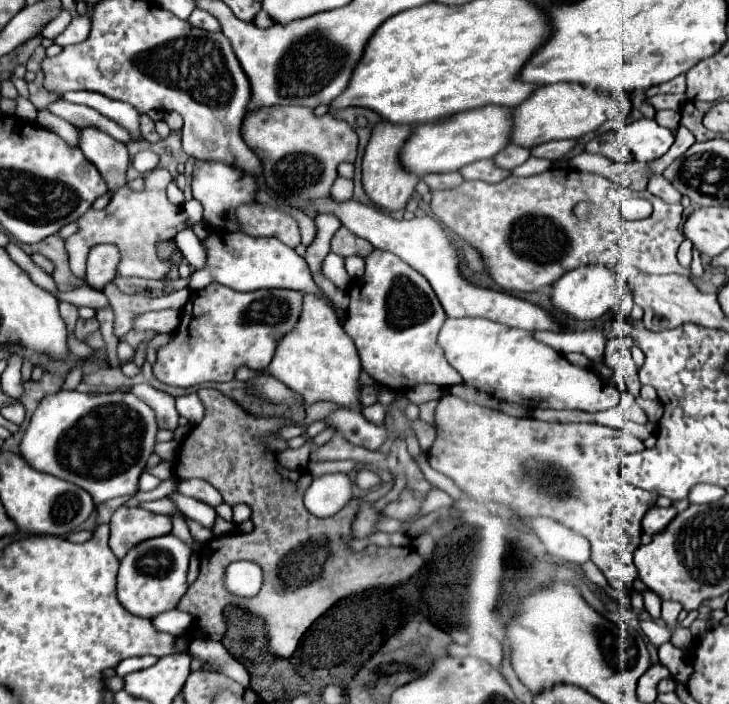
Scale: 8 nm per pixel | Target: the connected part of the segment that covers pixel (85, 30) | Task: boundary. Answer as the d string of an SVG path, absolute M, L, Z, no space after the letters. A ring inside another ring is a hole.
M86 3L86 13L84 15L76 15L72 17L70 25L54 39L54 43L66 47L66 45L74 45L80 43L88 37L90 33L90 23L92 23L92 13L94 13L94 3Z

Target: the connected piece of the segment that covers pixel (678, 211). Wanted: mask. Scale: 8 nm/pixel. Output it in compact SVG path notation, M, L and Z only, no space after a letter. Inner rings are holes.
M548 169L548 171L542 171L542 173L532 175L532 177L514 177L514 175L510 175L508 179L504 179L502 183L496 183L496 185L484 183L484 181L464 181L460 187L450 189L450 191L432 191L430 207L432 207L432 213L434 213L448 229L452 229L456 235L460 235L462 239L466 239L472 247L476 247L476 249L482 253L484 263L486 263L486 267L488 267L488 271L490 271L490 275L492 275L492 279L494 279L504 291L508 291L508 293L512 293L512 291L536 291L536 289L540 289L540 287L544 287L544 285L552 285L556 279L560 279L560 277L562 277L566 271L570 271L570 269L576 269L576 267L582 267L582 265L598 265L598 263L604 265L604 263L614 263L614 261L634 263L634 267L638 267L638 269L642 269L642 271L646 271L646 273L658 273L658 275L662 275L662 273L680 273L680 275L688 275L688 277L692 279L690 271L684 269L684 267L678 263L678 259L676 259L676 249L678 249L678 245L684 241L682 233L678 231L680 219L682 219L682 203L664 203L662 199L656 199L656 197L654 197L652 193L648 193L648 191L640 191L640 193L638 193L638 191L628 191L626 187L614 185L612 181L608 181L608 179L600 177L600 175L592 175L592 173L586 173L586 171L576 171L576 169L566 169L566 171L564 171L564 169ZM630 197L648 199L648 201L652 203L652 207L654 207L652 215L646 217L646 219L640 219L640 221L626 221L626 219L620 215L620 203L622 203L624 199L630 199ZM580 201L592 201L592 213L590 213L590 217L588 217L586 221L584 221L584 219L578 219L576 213L574 213L574 207L576 207Z

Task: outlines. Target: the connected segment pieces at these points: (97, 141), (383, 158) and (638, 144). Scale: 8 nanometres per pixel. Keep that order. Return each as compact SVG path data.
M94 127L80 129L80 133L82 153L88 157L88 161L96 165L108 185L108 193L114 195L114 191L126 185L126 171L130 167L126 145Z
M386 121L376 125L376 129L372 131L372 137L370 137L370 143L366 147L364 159L362 159L362 185L364 185L364 191L376 207L382 207L386 211L404 209L415 191L416 183L418 183L418 177L408 175L398 163L398 151L404 145L404 141L408 139L410 131L412 131L412 127L392 125L392 123L386 123Z
M638 119L618 131L618 143L626 145L636 161L652 163L670 149L674 135L670 129L660 127L654 119Z

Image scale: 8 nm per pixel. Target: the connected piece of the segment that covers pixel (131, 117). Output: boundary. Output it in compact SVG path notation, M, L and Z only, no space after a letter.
M66 91L64 99L70 103L82 103L88 105L96 111L100 111L104 117L120 123L122 127L126 127L134 137L140 137L140 129L138 129L138 111L124 101L116 101L116 99L108 99L100 93L92 93L92 91Z

